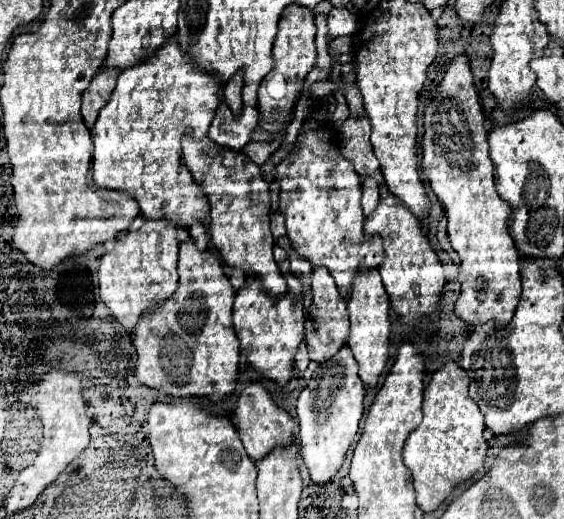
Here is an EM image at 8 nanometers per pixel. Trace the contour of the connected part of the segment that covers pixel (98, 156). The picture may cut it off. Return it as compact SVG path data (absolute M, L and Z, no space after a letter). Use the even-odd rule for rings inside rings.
M176 37L168 39L154 59L120 73L108 105L98 115L92 129L92 179L96 187L126 191L138 201L144 219L164 219L176 229L206 223L208 201L184 165L180 141L184 135L204 139L216 107L218 79L192 67L178 49Z

